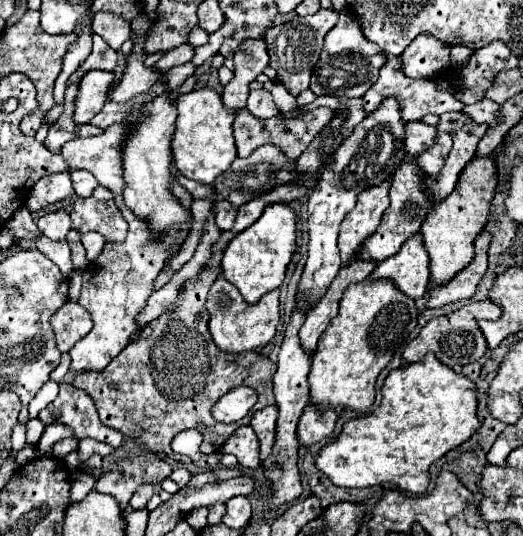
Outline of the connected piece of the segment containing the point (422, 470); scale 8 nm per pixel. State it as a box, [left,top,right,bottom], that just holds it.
[315,353,481,495]

